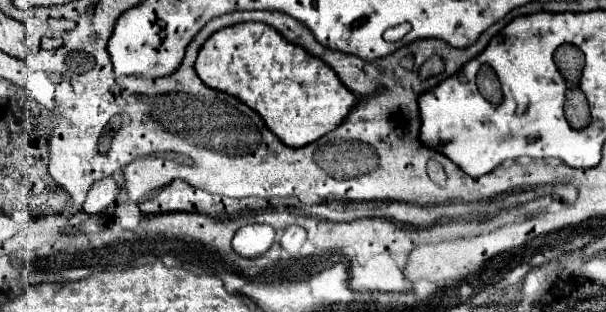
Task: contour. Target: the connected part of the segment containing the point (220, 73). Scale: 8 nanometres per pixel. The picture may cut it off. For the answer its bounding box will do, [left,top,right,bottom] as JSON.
[196,23,358,149]

